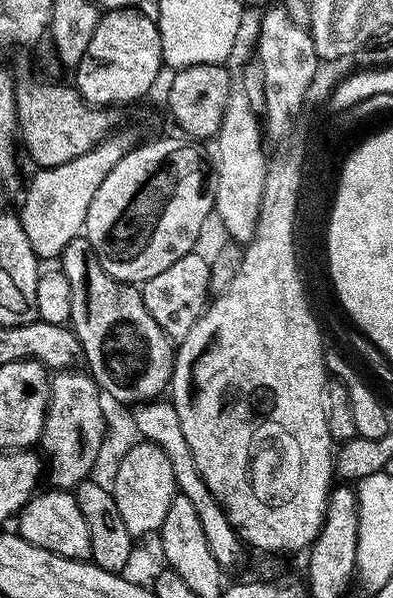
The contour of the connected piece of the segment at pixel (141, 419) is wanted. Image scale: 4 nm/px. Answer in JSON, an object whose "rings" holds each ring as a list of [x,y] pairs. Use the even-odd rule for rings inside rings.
{"rings":[[[156,399],[150,403],[139,403],[133,409],[137,429],[140,438],[152,441],[165,455],[169,455],[169,463],[173,466],[176,490],[182,496],[193,503],[197,511],[197,519],[201,519],[201,528],[205,530],[205,540],[209,543],[209,551],[213,551],[213,559],[223,570],[231,571],[243,561],[244,542],[241,540],[235,528],[231,526],[231,520],[225,515],[225,511],[217,503],[213,491],[205,487],[205,479],[201,479],[201,471],[197,471],[197,463],[193,460],[193,451],[185,434],[181,432],[181,419],[177,416],[177,407],[169,399]]]}

